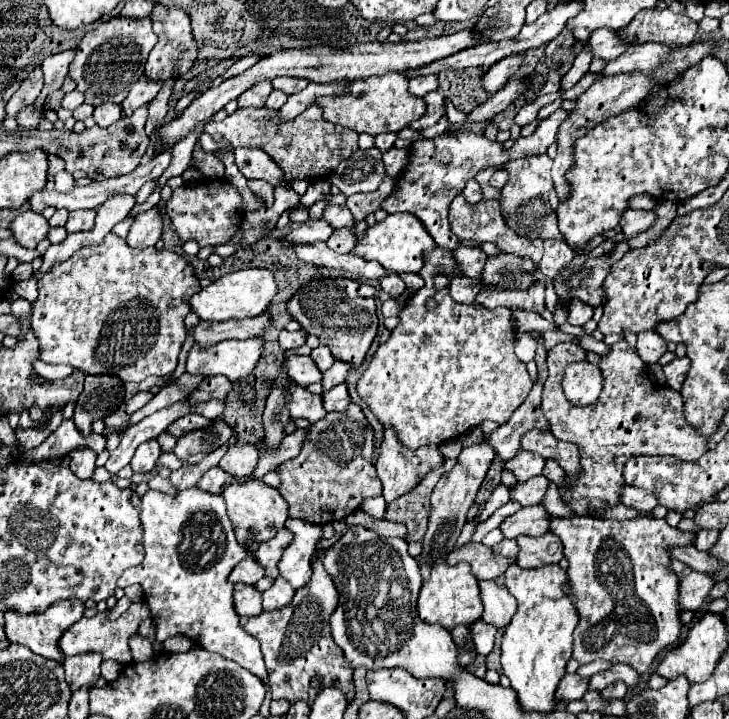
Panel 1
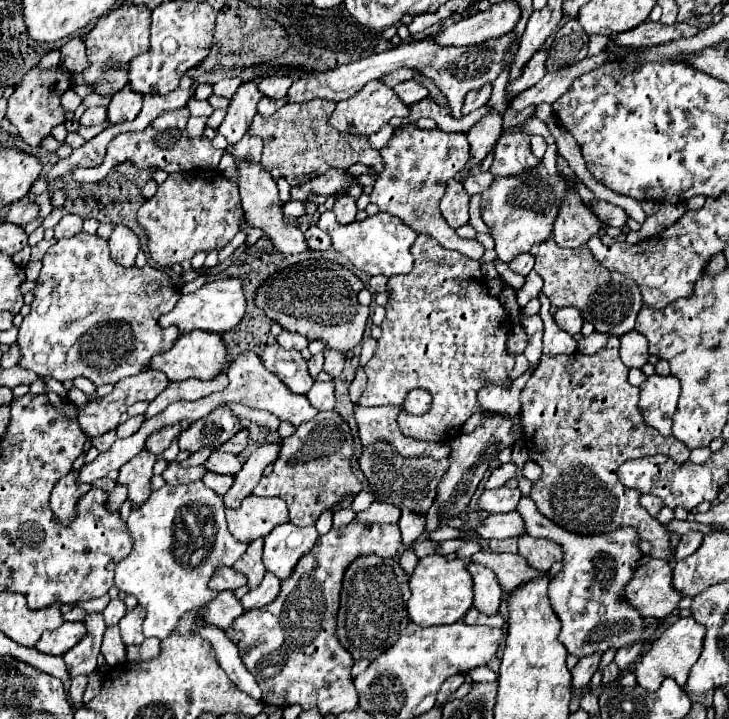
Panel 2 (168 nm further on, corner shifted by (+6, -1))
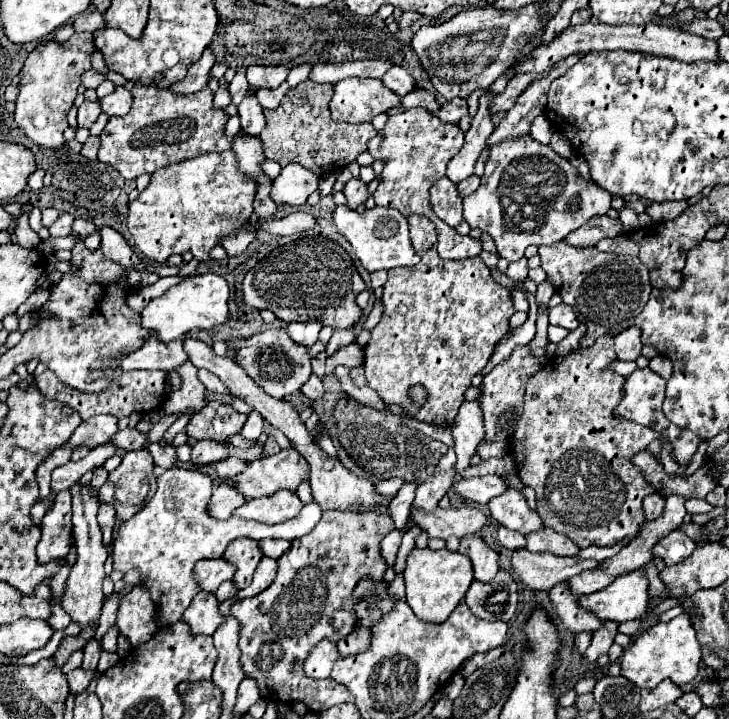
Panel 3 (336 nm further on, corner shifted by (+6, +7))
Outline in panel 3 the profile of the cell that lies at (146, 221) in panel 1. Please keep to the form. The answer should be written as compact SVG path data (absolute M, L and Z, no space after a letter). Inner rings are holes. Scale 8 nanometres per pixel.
M102 227L100 235L102 235L100 249L102 249L106 259L110 259L114 263L120 263L120 265L126 265L126 267L132 267L132 265L140 263L140 257L132 251L132 247L126 243L126 239L116 229Z

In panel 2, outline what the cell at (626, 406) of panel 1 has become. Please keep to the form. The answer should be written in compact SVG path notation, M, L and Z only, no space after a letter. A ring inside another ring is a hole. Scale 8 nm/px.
M610 337L606 347L602 347L596 355L584 353L556 357L542 355L542 363L532 373L532 377L528 379L526 387L520 393L522 433L528 457L542 467L540 479L532 483L530 497L536 501L536 507L544 517L550 517L550 521L554 521L556 525L560 525L570 533L600 535L612 533L616 527L618 529L632 527L638 533L638 547L642 549L642 553L672 561L674 551L670 549L668 531L640 507L638 503L640 491L626 489L618 481L616 471L624 461L646 455L666 455L676 463L686 463L690 451L674 437L662 437L660 433L656 433L656 429L648 427L642 421L642 413L638 409L640 389L628 383L628 367L620 361L618 349L620 349L618 337Z

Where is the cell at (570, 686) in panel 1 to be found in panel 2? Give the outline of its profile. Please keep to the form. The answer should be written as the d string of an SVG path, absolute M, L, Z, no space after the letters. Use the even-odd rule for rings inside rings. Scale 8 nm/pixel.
M594 653L592 657L582 657L578 661L578 665L572 669L572 685L574 687L586 687L600 665L600 659L602 659L600 653Z

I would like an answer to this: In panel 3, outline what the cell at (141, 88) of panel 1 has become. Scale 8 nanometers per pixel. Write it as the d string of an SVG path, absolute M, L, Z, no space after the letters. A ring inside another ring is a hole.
M116 87L114 93L100 99L100 105L108 115L126 115L132 107L132 93L128 87Z

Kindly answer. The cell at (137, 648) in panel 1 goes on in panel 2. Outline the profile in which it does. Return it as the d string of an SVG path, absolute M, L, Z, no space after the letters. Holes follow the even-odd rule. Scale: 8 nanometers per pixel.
M140 605L122 617L120 633L126 645L140 645L144 641L142 623L144 623L144 609Z

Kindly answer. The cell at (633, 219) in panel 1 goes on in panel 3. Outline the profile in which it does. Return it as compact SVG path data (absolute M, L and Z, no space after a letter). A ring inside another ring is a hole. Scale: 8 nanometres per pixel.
M524 137L490 147L480 187L464 197L464 219L470 227L480 227L492 235L500 257L518 261L528 245L562 241L590 217L606 215L612 209L610 203L612 195L586 181L568 159L556 155L548 145ZM488 169L492 169L490 175Z

